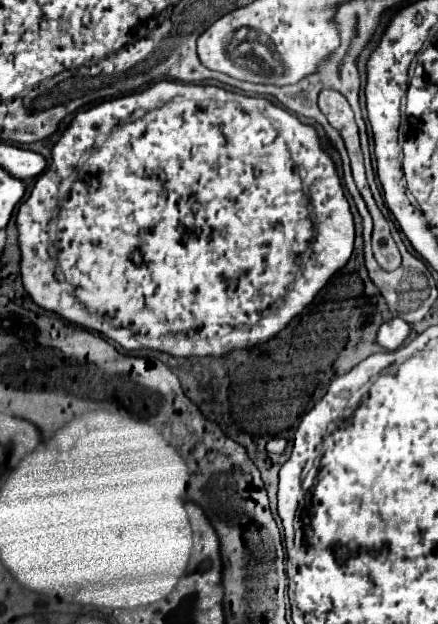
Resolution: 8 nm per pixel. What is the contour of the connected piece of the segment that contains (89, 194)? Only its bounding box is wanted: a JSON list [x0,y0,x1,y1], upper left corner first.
[17,79,355,357]

